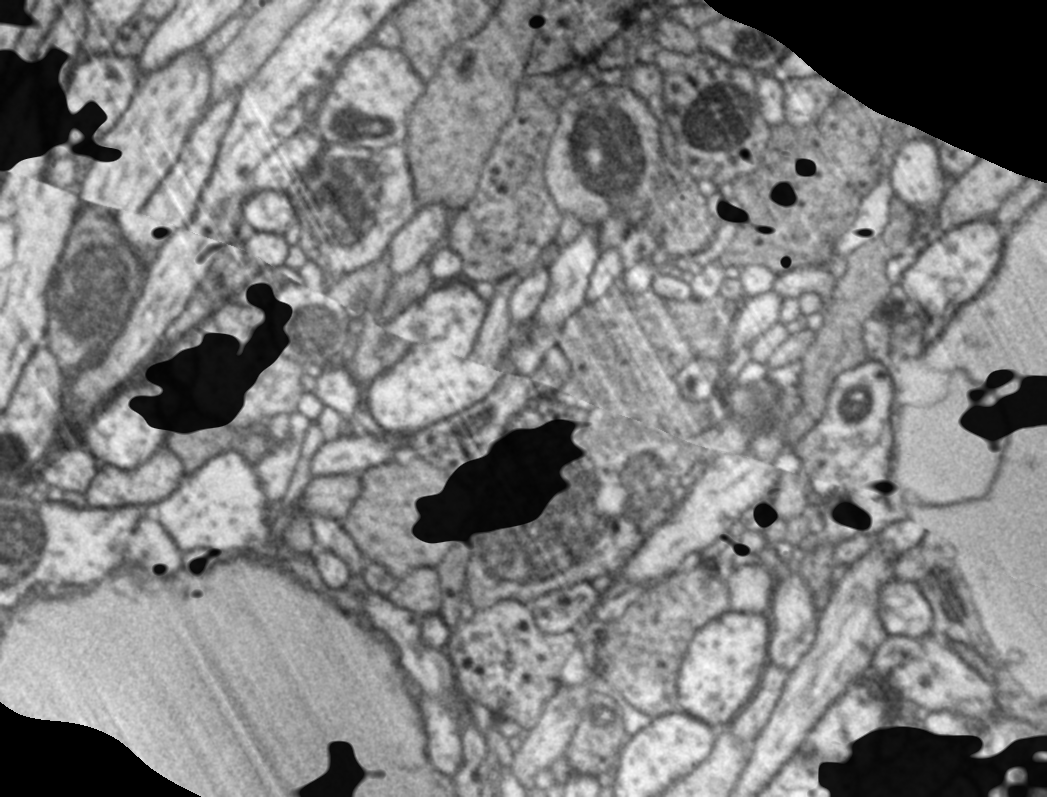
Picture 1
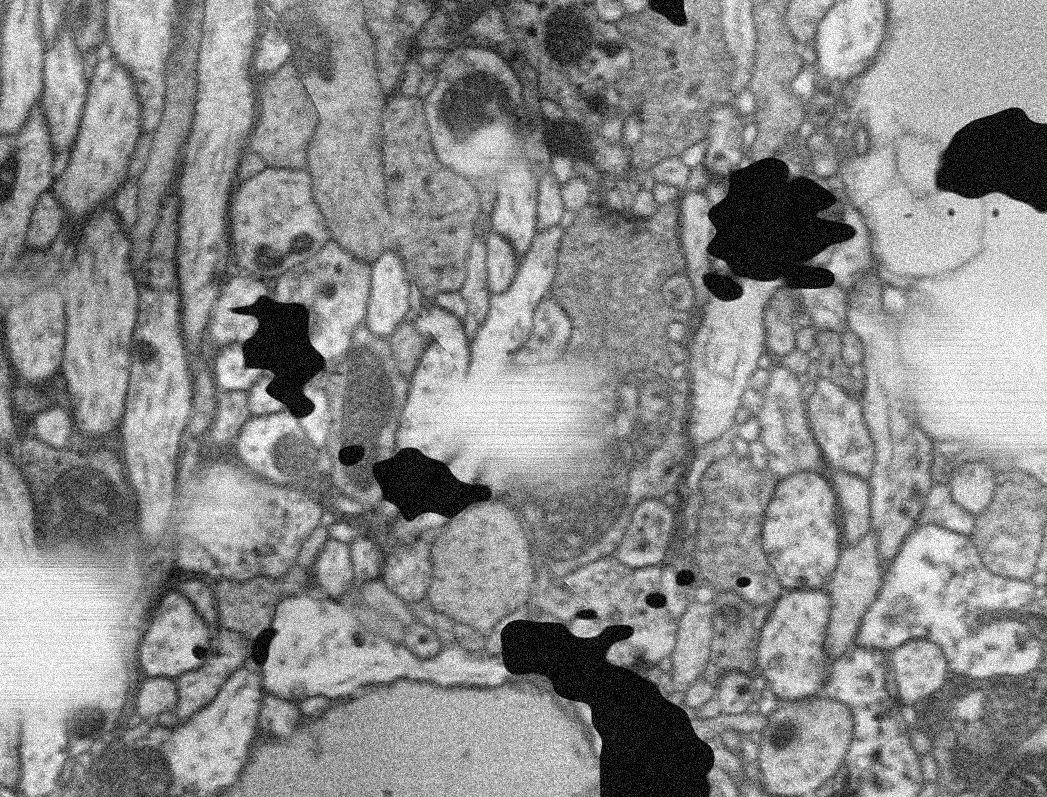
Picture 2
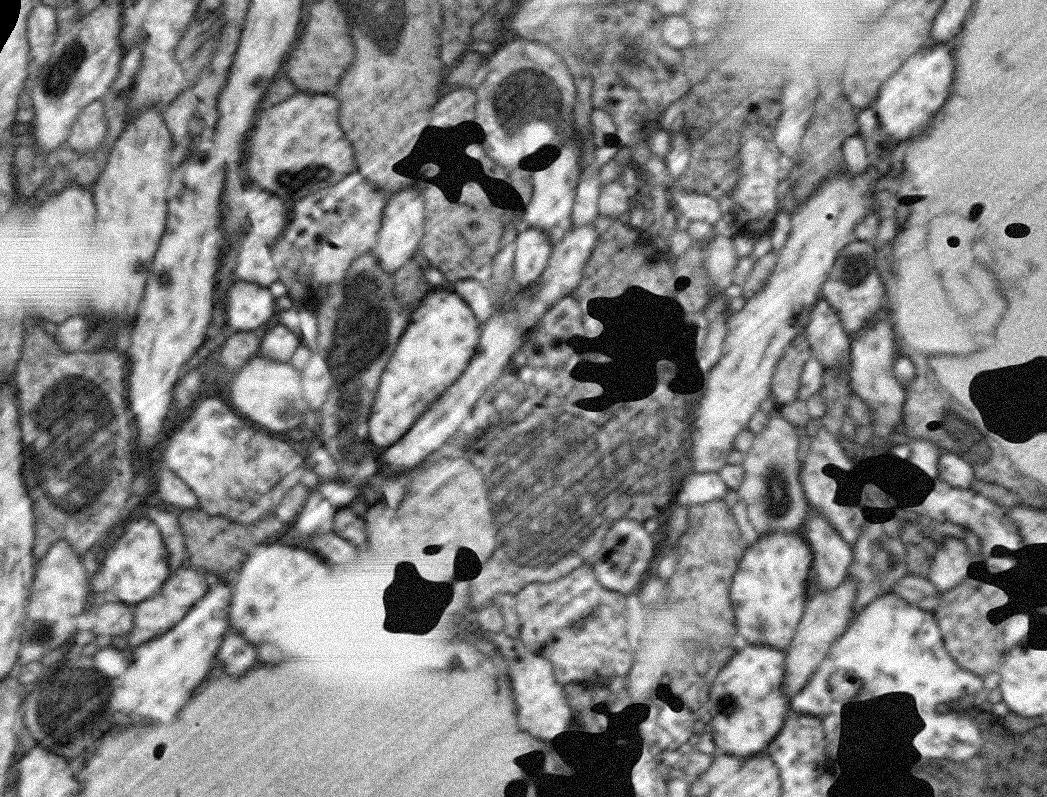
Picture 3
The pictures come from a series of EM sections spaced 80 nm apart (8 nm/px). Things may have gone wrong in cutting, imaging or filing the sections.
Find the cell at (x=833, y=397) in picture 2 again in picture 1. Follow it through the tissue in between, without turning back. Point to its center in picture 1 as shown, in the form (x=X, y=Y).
(x=794, y=633)

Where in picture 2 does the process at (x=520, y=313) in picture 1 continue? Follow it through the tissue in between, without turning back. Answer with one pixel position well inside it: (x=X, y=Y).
(x=502, y=267)

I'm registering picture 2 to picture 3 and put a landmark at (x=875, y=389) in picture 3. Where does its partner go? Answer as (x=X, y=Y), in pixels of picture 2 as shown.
(x=869, y=321)

